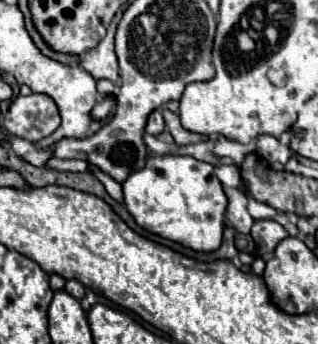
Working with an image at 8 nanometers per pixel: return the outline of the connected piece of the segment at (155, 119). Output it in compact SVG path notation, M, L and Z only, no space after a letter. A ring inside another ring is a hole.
M156 110L156 112L150 114L150 120L148 120L148 124L146 124L146 132L152 134L152 136L158 136L158 134L164 132L164 118L162 118L162 112Z

